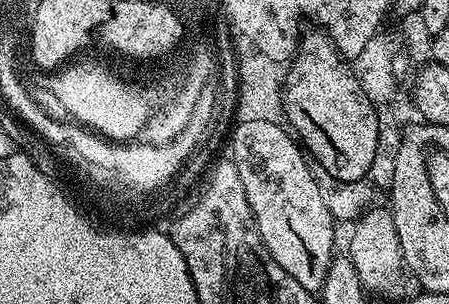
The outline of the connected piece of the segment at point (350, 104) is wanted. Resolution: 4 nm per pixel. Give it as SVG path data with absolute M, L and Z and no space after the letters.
M310 30L302 32L298 48L286 68L286 79L282 85L284 113L307 153L316 158L333 177L355 182L373 165L377 148L376 104L365 95L354 76L352 64L340 55L338 46L328 38L326 32Z

